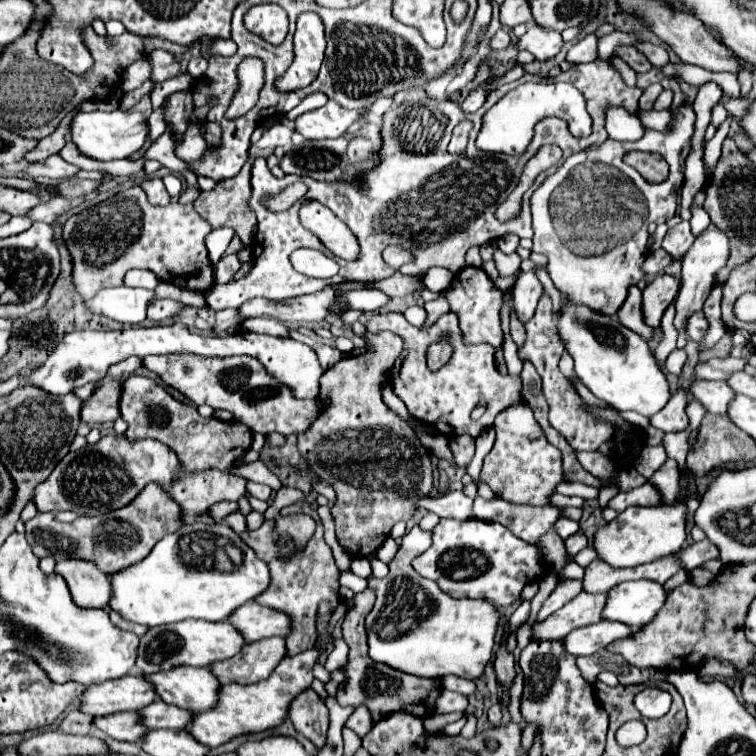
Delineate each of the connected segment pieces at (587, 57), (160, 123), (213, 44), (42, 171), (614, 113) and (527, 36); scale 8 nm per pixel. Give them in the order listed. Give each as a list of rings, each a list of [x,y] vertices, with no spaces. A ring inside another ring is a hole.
[[[596,33],[584,35],[580,41],[576,41],[576,45],[570,47],[566,61],[572,65],[578,65],[578,63],[588,63],[596,59],[596,39],[598,39]]]
[[[160,107],[154,110],[149,117],[151,144],[165,131],[164,110]]]
[[[210,39],[208,53],[210,55],[232,55],[236,51],[236,45],[232,39]]]
[[[52,155],[40,163],[28,163],[22,169],[22,173],[26,173],[26,177],[32,177],[32,179],[54,181],[54,179],[68,179],[68,177],[76,175],[78,169],[70,163],[66,163],[60,155]]]
[[[606,107],[606,131],[616,141],[636,141],[644,133],[644,125],[636,115],[628,115],[624,107]]]
[[[528,23],[528,31],[518,39],[518,51],[530,51],[538,61],[552,59],[562,47],[562,37],[556,31],[546,31],[534,23]]]

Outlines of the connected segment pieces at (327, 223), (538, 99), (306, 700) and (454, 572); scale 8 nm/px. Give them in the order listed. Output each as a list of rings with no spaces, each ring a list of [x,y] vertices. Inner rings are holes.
[[[306,201],[300,209],[300,221],[306,229],[310,229],[318,239],[342,259],[356,259],[358,257],[358,241],[354,233],[324,205]]]
[[[524,83],[508,91],[492,109],[486,111],[482,129],[476,137],[476,147],[487,153],[505,153],[520,157],[526,151],[523,148],[531,141],[534,125],[542,117],[554,116],[565,120],[568,130],[577,139],[591,134],[592,119],[586,110],[585,98],[576,87],[568,83]]]
[[[306,689],[292,699],[288,717],[298,733],[308,737],[316,747],[324,745],[328,731],[328,709],[314,689]]]
[[[440,519],[432,533],[432,547],[426,553],[418,555],[412,561],[412,567],[422,577],[436,581],[438,587],[448,595],[488,599],[490,603],[496,603],[496,607],[510,607],[520,599],[520,591],[524,589],[524,585],[540,581],[540,577],[546,575],[546,563],[540,559],[537,547],[518,539],[508,527],[500,523],[488,523],[482,519]]]

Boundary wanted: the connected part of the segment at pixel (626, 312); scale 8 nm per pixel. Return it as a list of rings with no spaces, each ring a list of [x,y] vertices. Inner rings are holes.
[[[632,285],[628,289],[628,297],[626,297],[626,301],[622,303],[622,307],[620,307],[620,311],[616,315],[618,315],[622,325],[632,329],[640,337],[644,337],[644,339],[652,337],[652,327],[648,327],[642,321],[642,291],[636,285]]]

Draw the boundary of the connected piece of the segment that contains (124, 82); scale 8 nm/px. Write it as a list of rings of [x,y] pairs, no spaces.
[[[149,58],[139,59],[123,72],[119,87],[123,92],[134,90],[141,86],[145,80],[150,79],[150,76],[151,64]]]

